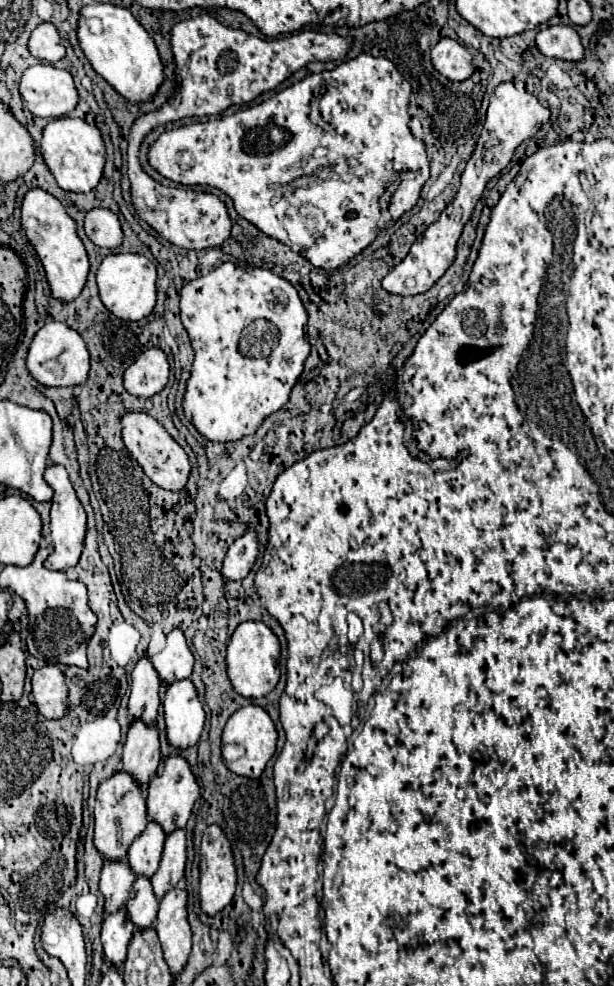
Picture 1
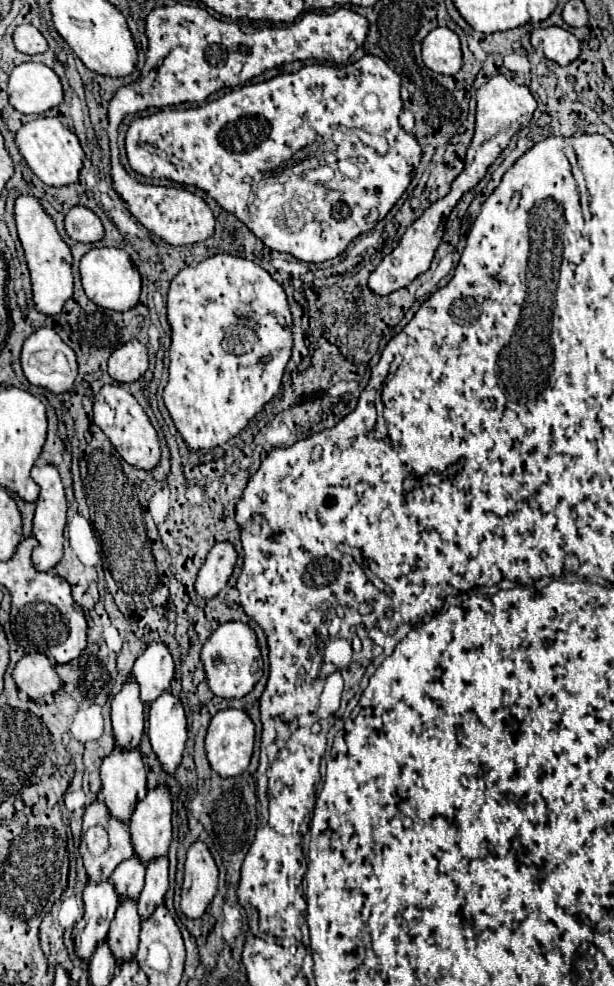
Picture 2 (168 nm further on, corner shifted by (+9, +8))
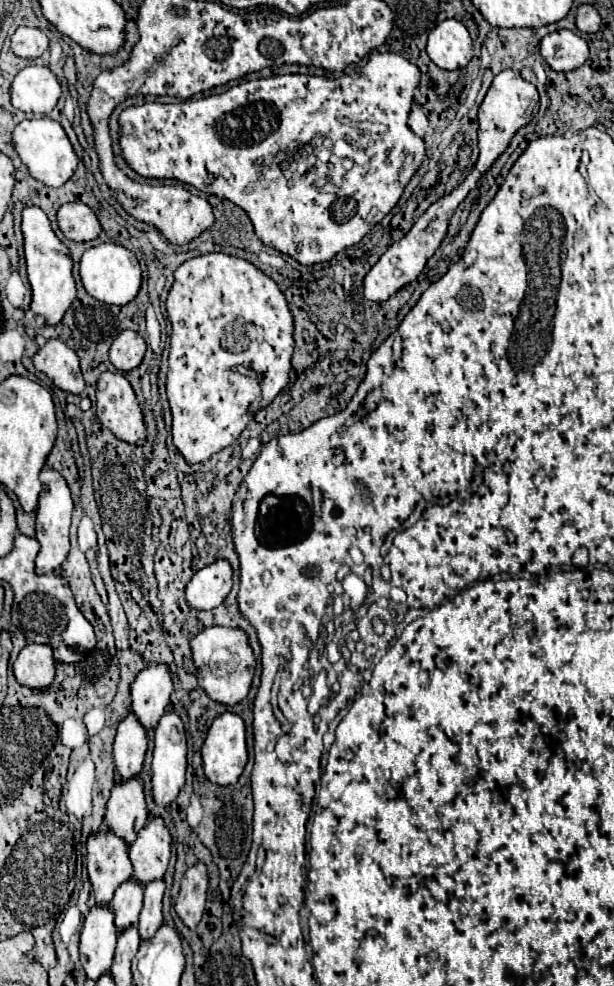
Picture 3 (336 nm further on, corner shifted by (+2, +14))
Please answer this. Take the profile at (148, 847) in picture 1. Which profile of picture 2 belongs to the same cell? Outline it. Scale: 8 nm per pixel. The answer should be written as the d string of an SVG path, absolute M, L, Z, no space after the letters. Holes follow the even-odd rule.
M137 856L129 858L127 862L121 862L111 876L113 886L117 888L119 900L127 900L127 898L137 900L143 888L143 878L145 878L145 864L137 860Z

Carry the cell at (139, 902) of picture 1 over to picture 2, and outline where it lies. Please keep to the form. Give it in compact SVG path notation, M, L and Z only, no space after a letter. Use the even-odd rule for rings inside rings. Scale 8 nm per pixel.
M123 900L117 908L117 914L107 938L109 950L117 960L117 964L127 962L135 956L139 930L141 930L141 920L137 914L137 904L133 900Z

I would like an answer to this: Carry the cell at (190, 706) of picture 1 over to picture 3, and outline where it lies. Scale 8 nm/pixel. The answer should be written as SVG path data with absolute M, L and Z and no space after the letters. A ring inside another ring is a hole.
M166 710L154 732L154 760L152 760L152 794L162 806L168 806L184 786L186 774L186 732L184 722L174 710Z

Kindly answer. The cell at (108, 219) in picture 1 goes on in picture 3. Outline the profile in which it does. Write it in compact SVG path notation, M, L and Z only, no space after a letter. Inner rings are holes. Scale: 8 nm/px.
M82 202L64 204L58 210L58 226L64 232L64 236L74 242L94 240L102 232L94 210Z

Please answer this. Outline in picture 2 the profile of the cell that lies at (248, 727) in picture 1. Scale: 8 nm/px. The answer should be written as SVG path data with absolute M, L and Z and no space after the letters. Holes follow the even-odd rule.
M229 708L229 710L217 712L211 718L211 724L209 724L209 730L205 736L205 752L207 752L209 766L215 774L219 774L221 778L239 776L249 766L253 746L255 746L255 726L243 710Z

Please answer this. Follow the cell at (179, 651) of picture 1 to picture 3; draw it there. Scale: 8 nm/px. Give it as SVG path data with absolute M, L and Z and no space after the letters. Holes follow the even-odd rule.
M148 664L132 684L132 712L140 718L146 730L156 728L156 722L170 704L172 674L168 664Z

